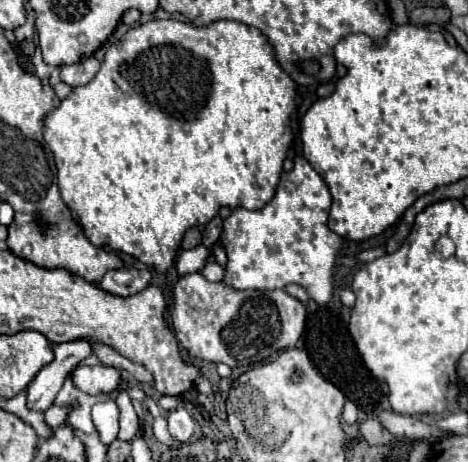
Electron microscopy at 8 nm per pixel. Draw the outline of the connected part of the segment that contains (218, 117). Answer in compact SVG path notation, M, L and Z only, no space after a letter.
M153 19L131 27L115 45L109 47L101 63L99 73L83 87L73 87L71 95L61 101L61 105L45 117L45 143L49 145L55 165L59 191L65 205L71 209L79 225L83 225L87 239L97 247L111 247L115 251L129 253L153 267L157 273L167 273L177 259L181 239L189 227L207 225L219 211L219 207L245 207L261 209L271 201L279 177L283 171L283 161L293 141L291 115L295 111L295 81L279 67L275 59L275 49L271 47L267 35L259 29L235 23L235 21L213 21L205 27L195 27L191 23L173 19Z

